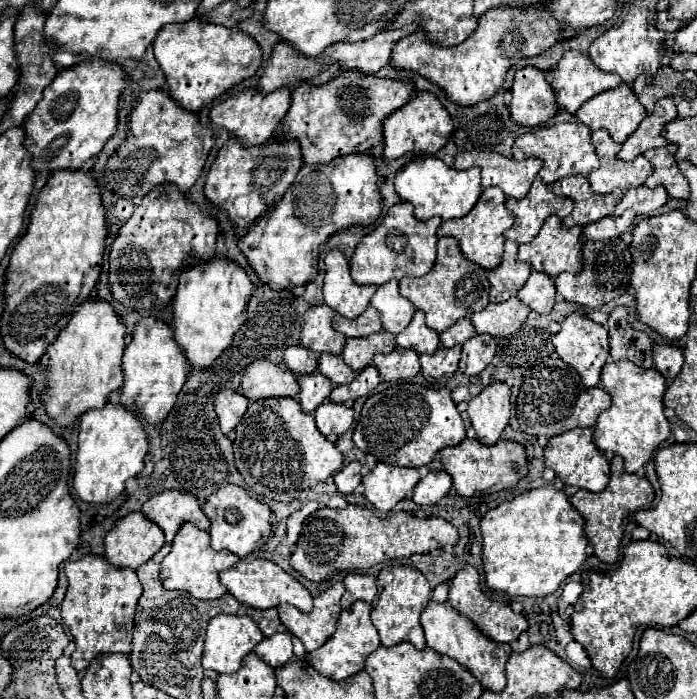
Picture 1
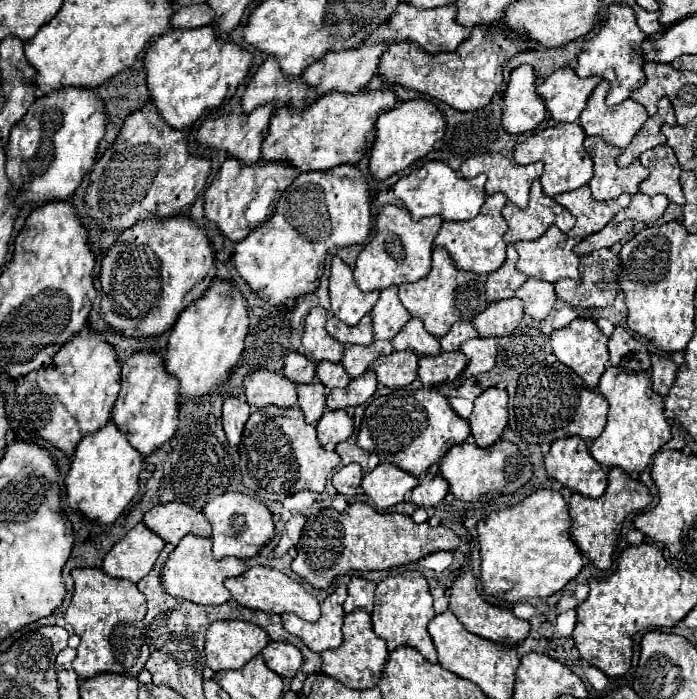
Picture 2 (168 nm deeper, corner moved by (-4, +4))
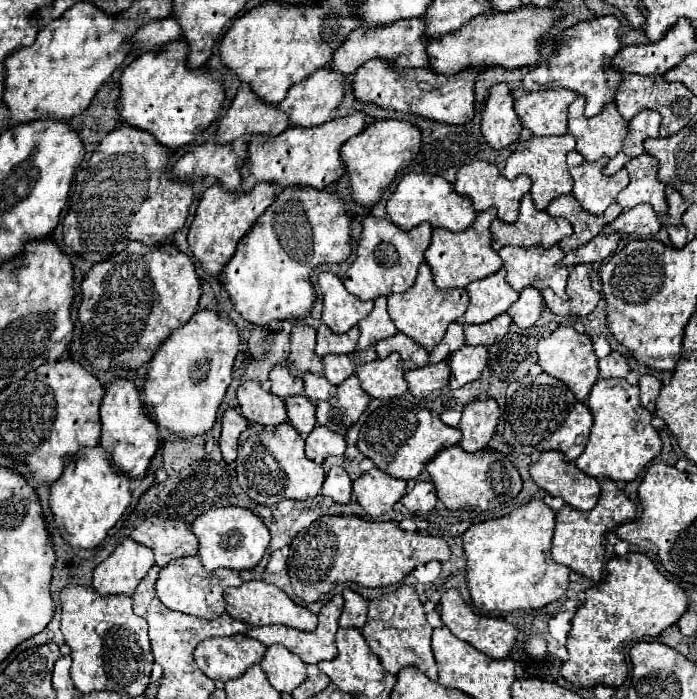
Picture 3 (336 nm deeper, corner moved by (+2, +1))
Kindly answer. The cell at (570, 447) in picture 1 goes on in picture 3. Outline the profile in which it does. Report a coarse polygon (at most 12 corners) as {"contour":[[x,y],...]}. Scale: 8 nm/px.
{"contour":[[542,452],[530,478],[576,510],[590,510],[600,496],[596,478]]}

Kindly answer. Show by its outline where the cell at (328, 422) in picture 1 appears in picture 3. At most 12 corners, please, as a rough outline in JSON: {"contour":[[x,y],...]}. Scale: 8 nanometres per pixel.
{"contour":[[316,426],[306,438],[306,456],[322,464],[342,456],[346,440]]}

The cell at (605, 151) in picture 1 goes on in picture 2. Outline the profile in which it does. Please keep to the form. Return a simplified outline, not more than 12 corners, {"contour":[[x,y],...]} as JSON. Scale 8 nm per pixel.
{"contour":[[598,135],[586,137],[594,157],[588,185],[600,201],[638,193],[648,169],[638,159],[618,167],[620,149]]}

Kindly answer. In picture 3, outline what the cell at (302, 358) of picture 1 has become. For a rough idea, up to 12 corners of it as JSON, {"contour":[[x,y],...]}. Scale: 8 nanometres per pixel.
{"contour":[[286,366],[270,372],[270,392],[278,398],[302,394],[304,382]]}

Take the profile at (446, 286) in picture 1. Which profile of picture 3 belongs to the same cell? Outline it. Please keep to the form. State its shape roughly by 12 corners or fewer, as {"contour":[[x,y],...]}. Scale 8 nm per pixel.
{"contour":[[422,262],[410,290],[388,294],[398,332],[428,352],[468,308],[462,288],[444,292]]}

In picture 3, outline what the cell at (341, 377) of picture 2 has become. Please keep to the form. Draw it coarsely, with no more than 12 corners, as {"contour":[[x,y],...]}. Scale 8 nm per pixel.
{"contour":[[304,374],[304,396],[310,402],[336,394],[324,376]]}

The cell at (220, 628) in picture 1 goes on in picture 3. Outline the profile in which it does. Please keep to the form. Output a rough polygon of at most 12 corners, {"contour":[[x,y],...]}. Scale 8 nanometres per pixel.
{"contour":[[244,634],[208,638],[194,658],[210,678],[228,682],[258,664],[266,646]]}

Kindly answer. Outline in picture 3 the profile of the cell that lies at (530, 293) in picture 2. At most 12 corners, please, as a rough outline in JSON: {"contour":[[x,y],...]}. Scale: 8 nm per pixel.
{"contour":[[524,288],[506,310],[520,328],[530,328],[544,308],[536,288]]}

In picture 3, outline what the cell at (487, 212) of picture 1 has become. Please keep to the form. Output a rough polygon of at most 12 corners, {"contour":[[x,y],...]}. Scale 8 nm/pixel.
{"contour":[[494,210],[464,232],[432,230],[426,262],[440,290],[502,268],[490,246]]}

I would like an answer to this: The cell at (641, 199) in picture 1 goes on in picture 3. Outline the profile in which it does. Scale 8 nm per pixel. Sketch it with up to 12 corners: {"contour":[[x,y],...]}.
{"contour":[[646,204],[624,210],[602,234],[628,234],[638,240],[662,228]]}

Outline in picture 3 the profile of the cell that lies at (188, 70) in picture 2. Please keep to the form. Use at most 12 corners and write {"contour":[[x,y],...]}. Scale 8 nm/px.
{"contour":[[186,42],[120,76],[120,124],[178,150],[218,118],[220,74]]}

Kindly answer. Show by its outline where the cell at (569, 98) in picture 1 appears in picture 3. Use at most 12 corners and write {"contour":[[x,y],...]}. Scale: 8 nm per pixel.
{"contour":[[572,90],[526,92],[514,102],[532,136],[568,130]]}

